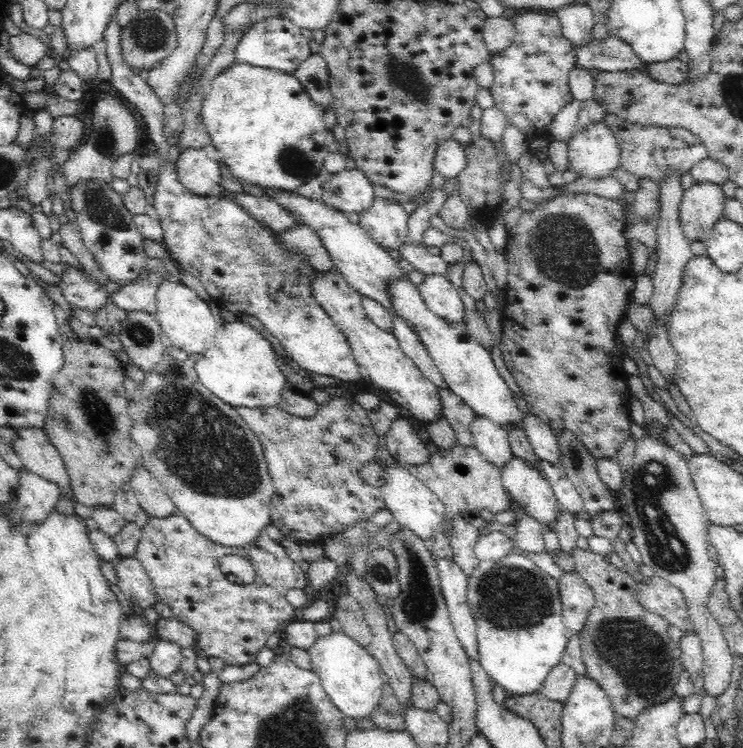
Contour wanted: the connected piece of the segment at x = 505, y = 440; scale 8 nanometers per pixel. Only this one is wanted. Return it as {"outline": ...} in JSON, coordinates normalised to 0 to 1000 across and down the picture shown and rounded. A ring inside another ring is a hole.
{"outline":[[[642,557],[634,566],[638,596],[649,612],[666,628],[676,631],[693,610],[685,578],[654,559]]]}

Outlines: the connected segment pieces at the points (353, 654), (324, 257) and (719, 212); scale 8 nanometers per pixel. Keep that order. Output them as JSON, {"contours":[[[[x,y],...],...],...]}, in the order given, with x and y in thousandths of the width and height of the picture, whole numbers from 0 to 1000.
{"contours":[[[[450,845],[444,850],[429,852],[413,873],[419,882],[419,896],[428,900],[444,939],[460,956],[482,965],[501,955],[511,939],[520,902],[494,868],[479,861],[466,846]]],[[[404,299],[381,313],[386,332],[405,334],[423,354],[429,365],[458,365],[450,353],[435,318],[424,309],[421,302]]],[[[958,245],[934,246],[919,255],[913,298],[926,325],[950,321],[960,302],[973,291],[978,266],[970,250]]]]}

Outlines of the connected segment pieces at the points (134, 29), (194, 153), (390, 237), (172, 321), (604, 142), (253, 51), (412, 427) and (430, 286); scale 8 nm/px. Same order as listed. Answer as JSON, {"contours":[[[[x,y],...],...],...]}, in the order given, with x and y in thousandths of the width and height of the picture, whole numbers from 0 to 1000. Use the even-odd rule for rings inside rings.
{"contours":[[[[219,13],[186,15],[184,20],[167,36],[163,43],[163,60],[168,82],[175,91],[202,94],[226,78],[240,61],[240,39],[234,20]]],[[[246,201],[240,209],[238,223],[241,239],[260,262],[279,263],[288,249],[299,246],[293,213],[281,201]]],[[[506,263],[502,274],[485,286],[483,301],[511,330],[518,332],[518,334],[534,334],[537,337],[541,328],[549,325],[549,293],[550,286],[545,285],[541,274],[522,271],[522,269]]],[[[233,373],[218,377],[209,398],[210,417],[207,424],[217,436],[219,451],[225,459],[233,460],[250,472],[268,476],[280,465],[275,457],[288,460],[291,449],[291,430],[285,424],[289,418],[288,409],[266,397],[266,394],[250,381],[236,377]]],[[[810,163],[791,170],[789,176],[775,179],[764,194],[764,229],[773,231],[773,239],[801,245],[812,238],[821,238],[833,226],[834,202],[826,191],[824,179],[818,170]]],[[[374,21],[357,23],[331,44],[318,63],[316,83],[341,86],[393,100],[405,83],[417,78],[420,71],[415,59],[417,59],[417,52],[410,51],[404,39],[398,37],[390,27]]],[[[537,559],[528,564],[517,587],[533,615],[552,622],[572,622],[579,615],[580,606],[560,579],[561,574],[559,564],[549,560]]],[[[598,369],[573,370],[561,384],[571,406],[590,426],[603,434],[624,434],[630,414],[619,397],[616,386]]]]}

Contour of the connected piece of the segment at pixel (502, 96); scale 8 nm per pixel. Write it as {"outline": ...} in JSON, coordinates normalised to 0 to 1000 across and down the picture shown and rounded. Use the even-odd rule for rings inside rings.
{"outline":[[[712,15],[694,23],[690,33],[692,56],[681,67],[673,68],[673,72],[659,76],[666,103],[658,119],[662,122],[666,140],[680,152],[682,163],[696,168],[713,190],[729,179],[739,184],[735,174],[743,158],[758,142],[771,135],[764,112],[767,95],[774,90],[775,64],[756,45],[754,28],[748,20],[738,20],[732,15]]]}

